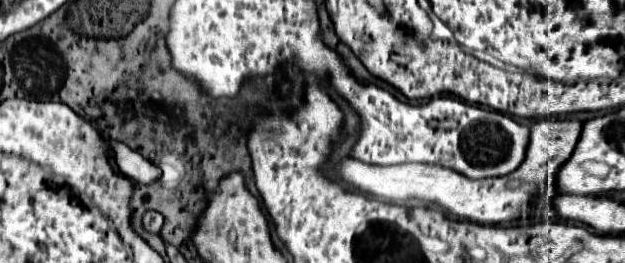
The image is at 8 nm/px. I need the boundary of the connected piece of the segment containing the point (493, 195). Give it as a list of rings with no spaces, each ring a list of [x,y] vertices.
[[[540,119],[530,127],[530,131],[532,135],[524,163],[514,173],[498,179],[466,179],[456,171],[438,165],[404,163],[404,165],[378,167],[358,163],[356,159],[344,159],[338,165],[338,177],[346,183],[352,183],[356,189],[364,193],[394,203],[404,203],[410,197],[418,197],[476,223],[492,225],[492,223],[518,221],[530,215],[532,203],[536,199],[556,199],[558,195],[556,175],[560,167],[570,159],[578,143],[582,123],[576,119]]]

